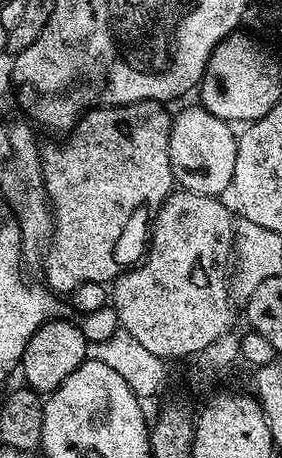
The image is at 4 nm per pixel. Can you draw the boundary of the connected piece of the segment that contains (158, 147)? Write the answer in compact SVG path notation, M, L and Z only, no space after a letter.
M154 100L125 106L98 106L77 121L65 142L43 147L44 193L52 209L54 229L52 247L44 256L42 271L53 294L71 295L78 284L87 282L111 283L143 259L150 237L150 214L140 209L145 206L149 212L159 210L174 189L168 151L173 115L168 114L168 109L165 103Z

